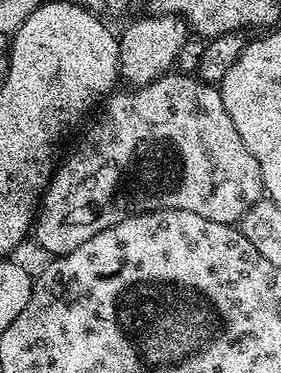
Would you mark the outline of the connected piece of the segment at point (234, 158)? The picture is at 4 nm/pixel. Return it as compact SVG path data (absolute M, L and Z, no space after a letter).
M170 72L159 80L155 80L146 86L125 88L125 91L114 92L109 95L104 103L105 111L101 119L85 134L85 139L77 146L77 151L66 160L65 163L56 167L53 179L49 181L49 187L41 198L41 205L37 208L35 219L35 238L49 256L60 256L67 252L75 252L83 240L91 240L99 232L119 224L124 218L130 218L133 214L145 214L148 210L182 210L183 212L195 212L195 216L203 216L203 220L215 220L219 224L228 226L240 223L241 217L249 211L256 202L262 201L263 187L261 173L259 172L259 160L251 156L247 144L243 144L243 136L239 136L231 116L227 116L227 107L223 104L223 96L220 89L214 83L203 81L200 76Z

